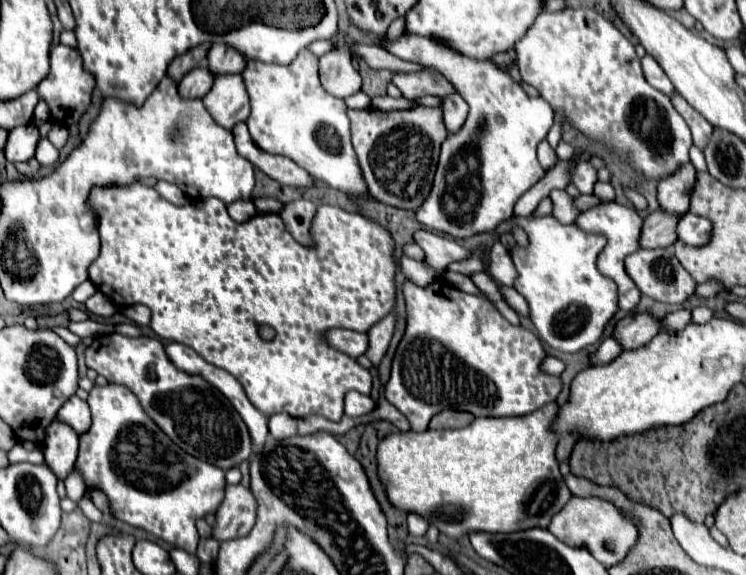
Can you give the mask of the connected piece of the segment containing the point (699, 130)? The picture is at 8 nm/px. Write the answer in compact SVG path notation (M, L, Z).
M673 94L673 96L671 96L671 102L673 102L675 110L677 110L677 112L683 116L683 120L687 122L687 126L689 126L689 130L691 130L691 134L693 134L693 142L695 142L699 148L705 148L707 142L709 142L709 138L711 138L713 126L711 126L697 110L693 110L693 108L687 104L687 100L681 98L679 94Z

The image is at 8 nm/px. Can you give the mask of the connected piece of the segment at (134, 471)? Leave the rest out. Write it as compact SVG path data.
M95 386L89 392L87 404L91 408L91 428L79 434L79 454L75 462L75 472L81 474L85 486L101 490L107 496L113 518L133 528L141 528L159 540L187 550L189 554L195 554L199 542L195 520L203 518L209 512L213 514L221 504L225 492L225 472L217 466L185 454L179 446L175 446L143 412L139 400L125 386Z

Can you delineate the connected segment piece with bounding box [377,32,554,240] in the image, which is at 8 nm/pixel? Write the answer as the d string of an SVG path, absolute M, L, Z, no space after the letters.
M403 32L395 40L389 40L383 34L377 38L377 44L401 60L417 62L445 74L469 104L465 124L457 132L447 134L441 144L433 188L423 206L415 210L415 220L425 230L447 234L455 240L495 232L501 222L513 216L513 206L521 194L546 174L535 152L554 122L550 104L540 96L528 96L517 81L493 62L467 58L435 42L435 38Z

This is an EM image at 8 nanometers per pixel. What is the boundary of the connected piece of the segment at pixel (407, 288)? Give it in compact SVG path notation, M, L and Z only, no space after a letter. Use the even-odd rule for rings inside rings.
M435 280L429 288L405 282L403 294L407 300L407 332L393 358L385 398L407 416L413 432L427 430L429 420L447 408L447 400L449 408L465 410L475 416L523 416L559 396L561 376L551 376L541 370L547 354L539 336L523 326L509 324L485 298L463 294L441 280Z

